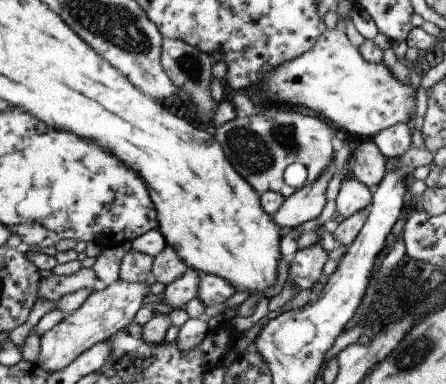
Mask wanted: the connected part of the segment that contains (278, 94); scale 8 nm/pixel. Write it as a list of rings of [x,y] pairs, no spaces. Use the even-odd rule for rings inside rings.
[[[343,20],[338,22],[337,28],[327,29],[310,51],[269,73],[259,84],[259,91],[264,92],[274,106],[287,102],[311,108],[332,123],[339,132],[350,134],[359,141],[360,138],[371,138],[379,131],[397,123],[406,124],[411,116],[415,116],[415,89],[409,82],[403,83],[395,79],[382,61],[378,63],[367,61],[359,49],[349,42]]]

